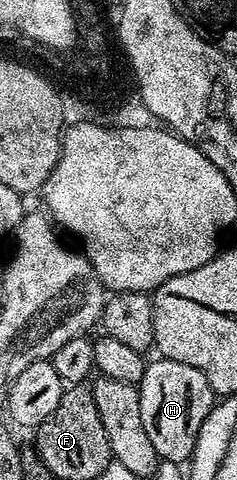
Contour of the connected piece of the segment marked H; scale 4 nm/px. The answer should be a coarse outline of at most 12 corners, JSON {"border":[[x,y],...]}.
{"border":[[149,360],[142,423],[160,461],[191,458],[214,394],[186,363]]}

